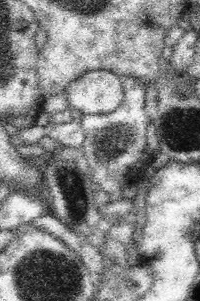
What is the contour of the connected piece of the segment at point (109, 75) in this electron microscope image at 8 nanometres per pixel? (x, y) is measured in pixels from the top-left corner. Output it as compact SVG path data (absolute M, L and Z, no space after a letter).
M105 69L86 71L81 77L69 83L64 93L67 95L68 107L79 109L85 115L108 114L109 112L115 111L121 105L124 97L121 77Z

